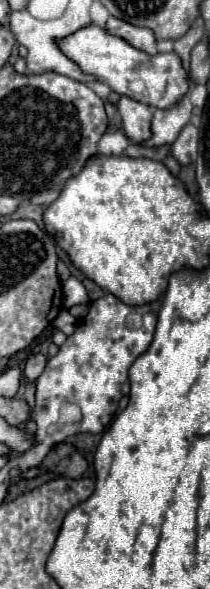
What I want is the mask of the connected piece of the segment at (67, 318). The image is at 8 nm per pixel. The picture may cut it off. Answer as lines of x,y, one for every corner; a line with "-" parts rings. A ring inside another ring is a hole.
61,311
53,321
53,327
61,329
65,335
71,335
75,331
75,317
69,311

